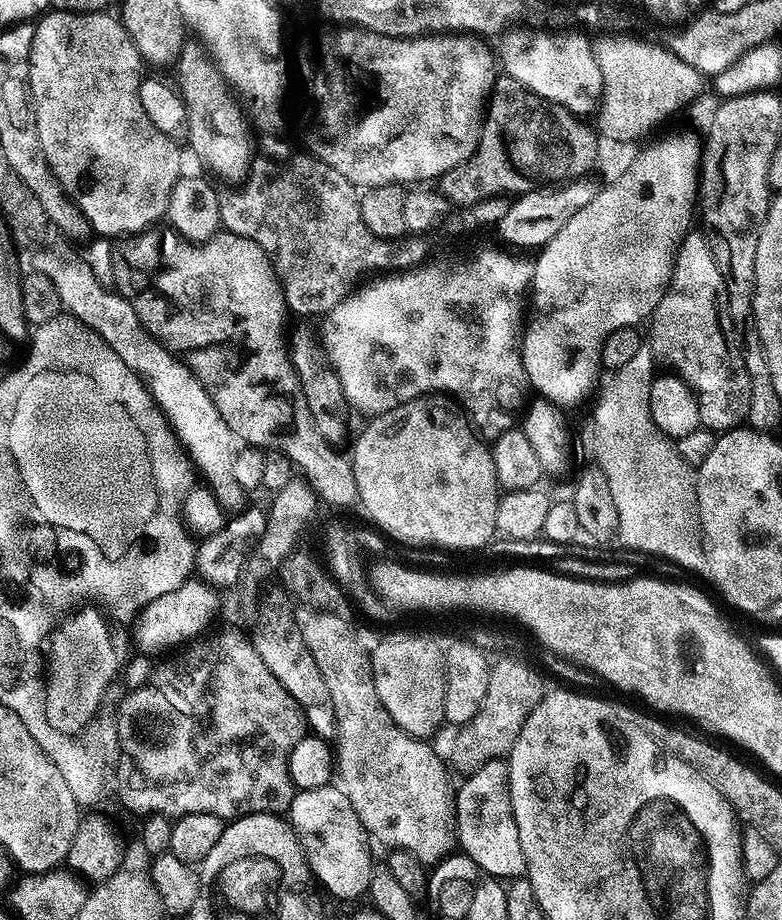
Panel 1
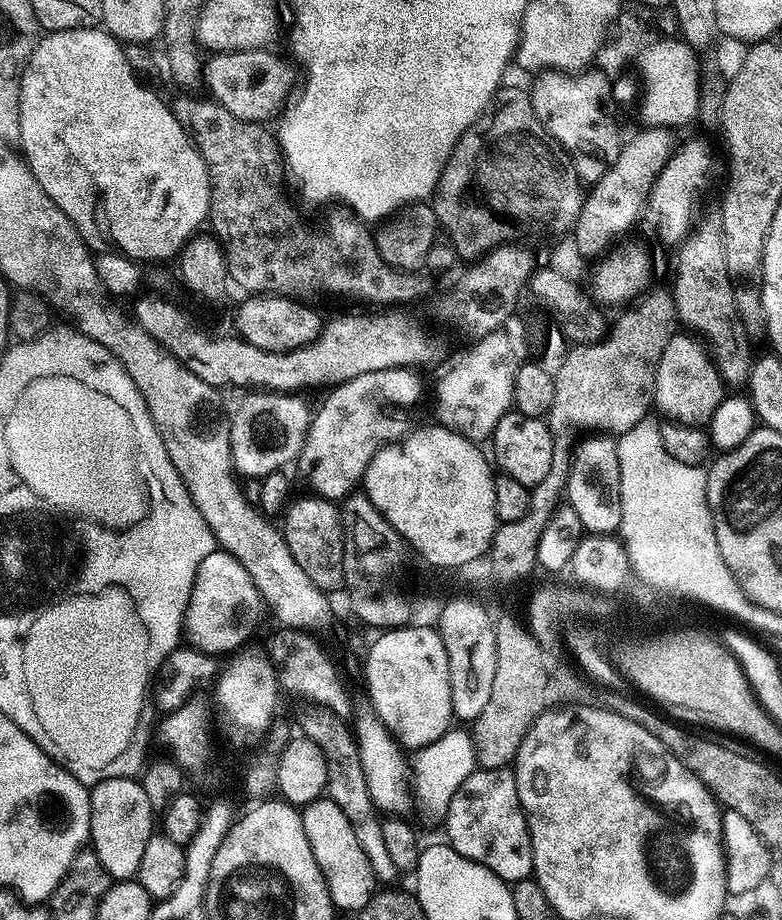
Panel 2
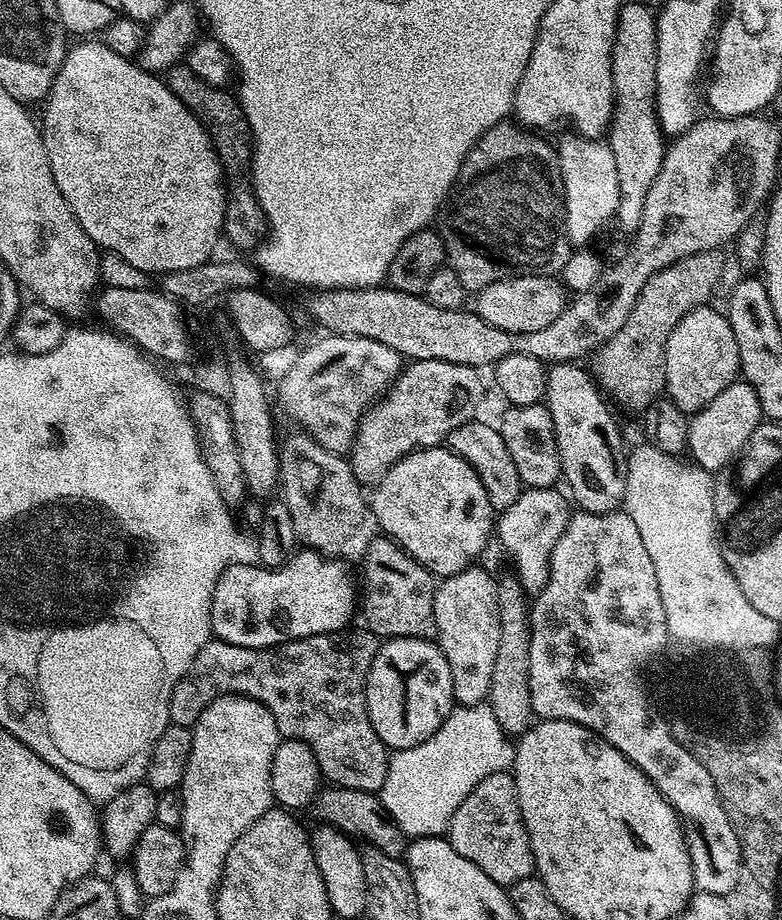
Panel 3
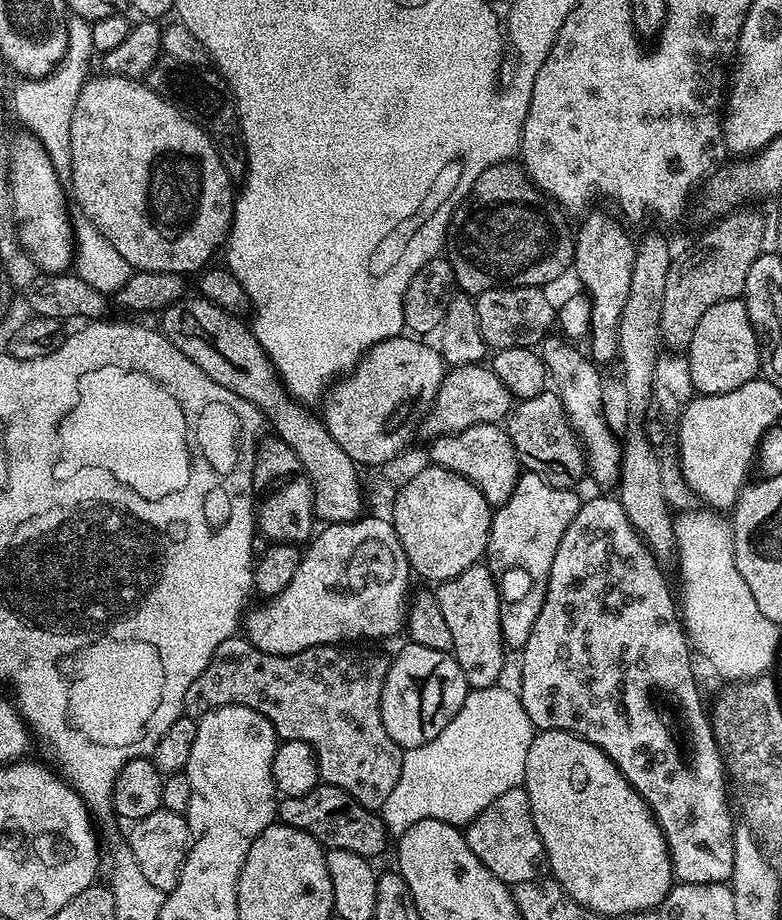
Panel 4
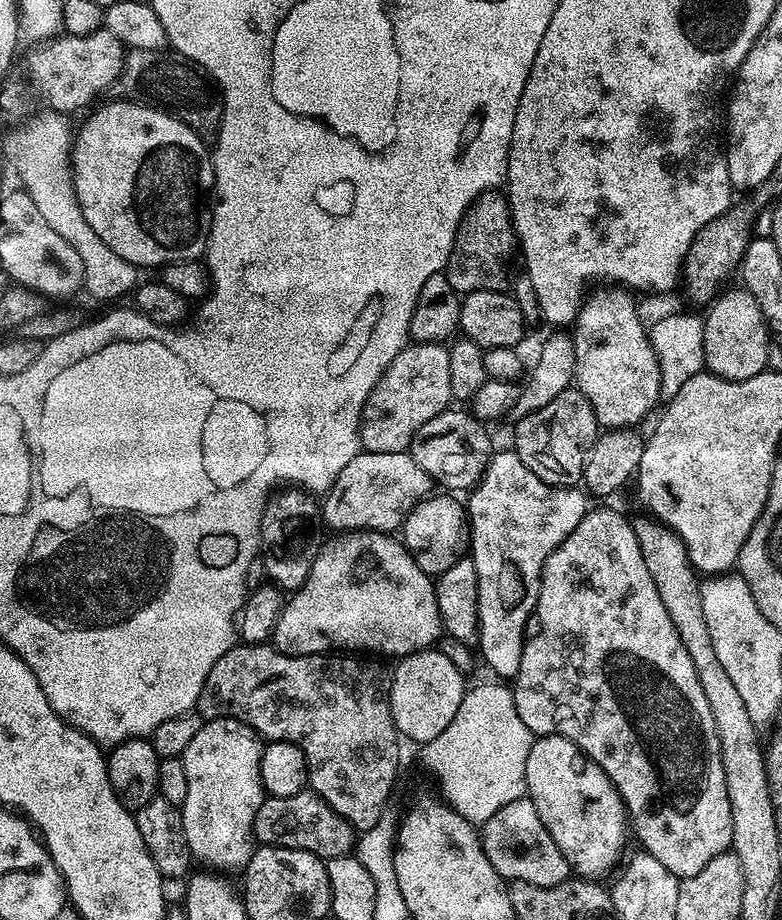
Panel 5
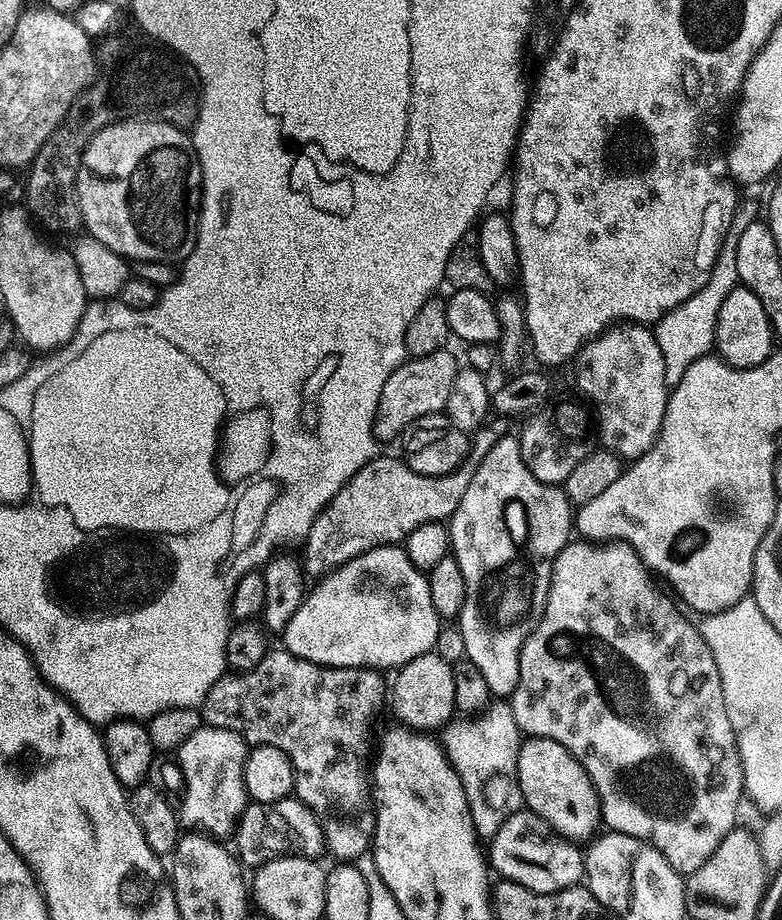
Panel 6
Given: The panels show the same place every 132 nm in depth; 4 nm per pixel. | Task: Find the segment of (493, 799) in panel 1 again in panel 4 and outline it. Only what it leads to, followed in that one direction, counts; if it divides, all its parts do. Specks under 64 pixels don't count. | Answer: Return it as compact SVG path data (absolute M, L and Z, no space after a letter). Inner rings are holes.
M525 788L506 790L502 798L494 798L482 814L478 814L463 833L464 841L474 850L481 865L490 870L503 883L509 886L541 879L546 868L546 857L542 838L534 826L534 814L530 810L530 798Z

